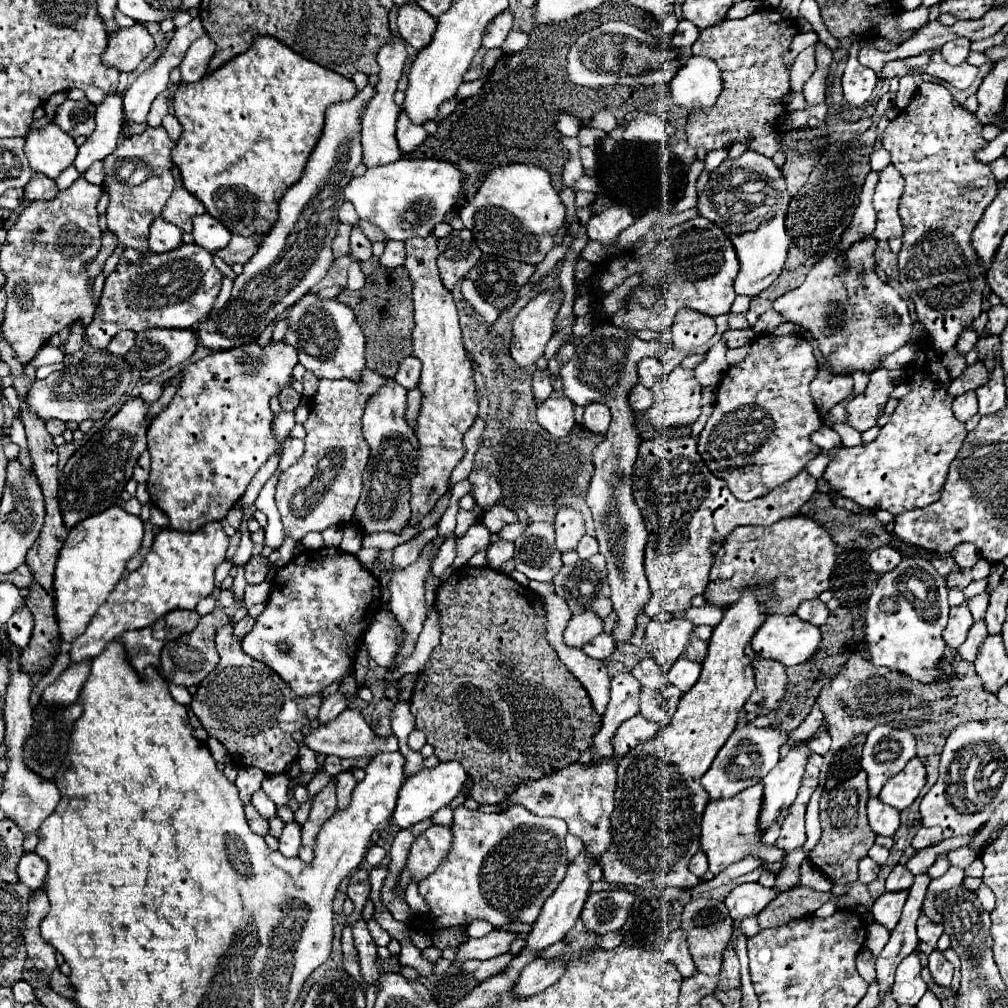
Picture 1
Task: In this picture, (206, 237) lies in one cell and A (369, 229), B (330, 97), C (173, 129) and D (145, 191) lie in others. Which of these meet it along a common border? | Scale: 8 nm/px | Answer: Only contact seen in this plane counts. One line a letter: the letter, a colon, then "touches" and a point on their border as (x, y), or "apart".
A: apart
B: touches (219, 221)
C: apart
D: apart

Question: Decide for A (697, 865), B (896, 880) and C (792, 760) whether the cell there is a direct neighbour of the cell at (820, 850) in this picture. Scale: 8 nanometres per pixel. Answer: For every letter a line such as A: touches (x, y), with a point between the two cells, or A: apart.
A: apart
B: apart
C: apart

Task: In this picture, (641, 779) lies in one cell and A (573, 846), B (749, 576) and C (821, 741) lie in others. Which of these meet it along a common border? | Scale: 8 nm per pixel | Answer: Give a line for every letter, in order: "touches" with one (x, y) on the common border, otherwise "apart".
A: apart
B: touches (755, 597)
C: apart

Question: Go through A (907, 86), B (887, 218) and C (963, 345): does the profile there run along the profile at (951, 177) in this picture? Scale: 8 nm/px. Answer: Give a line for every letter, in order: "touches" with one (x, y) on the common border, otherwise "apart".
A: touches (910, 99)
B: touches (900, 197)
C: touches (960, 335)

